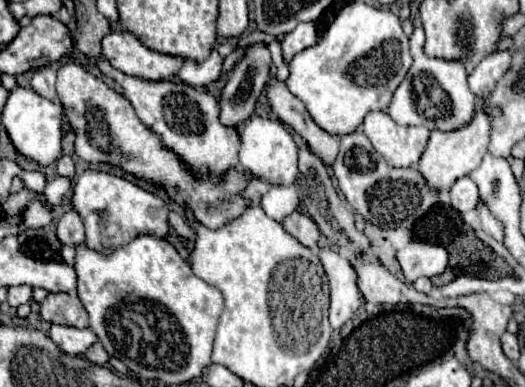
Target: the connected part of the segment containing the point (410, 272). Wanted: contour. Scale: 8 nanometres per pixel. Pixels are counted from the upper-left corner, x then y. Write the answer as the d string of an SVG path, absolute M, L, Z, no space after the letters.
M410 242L396 254L404 278L414 282L420 276L436 276L442 274L448 266L448 252L442 246L426 244L426 242Z

